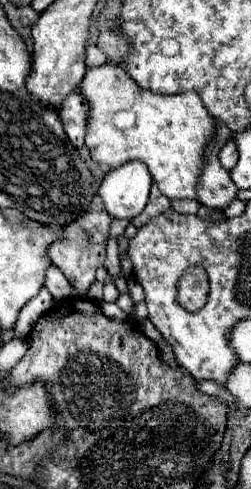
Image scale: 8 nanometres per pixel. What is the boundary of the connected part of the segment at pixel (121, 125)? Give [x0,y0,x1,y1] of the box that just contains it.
[80,64,216,200]

